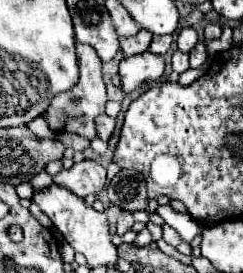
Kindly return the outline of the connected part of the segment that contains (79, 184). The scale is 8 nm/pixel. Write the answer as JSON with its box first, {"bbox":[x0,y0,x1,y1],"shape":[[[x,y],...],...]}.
{"bbox":[53,161,107,197],"shape":[[[81,161],[75,163],[71,169],[63,169],[53,177],[53,183],[73,191],[77,197],[99,195],[107,183],[105,167],[97,161]]]}

